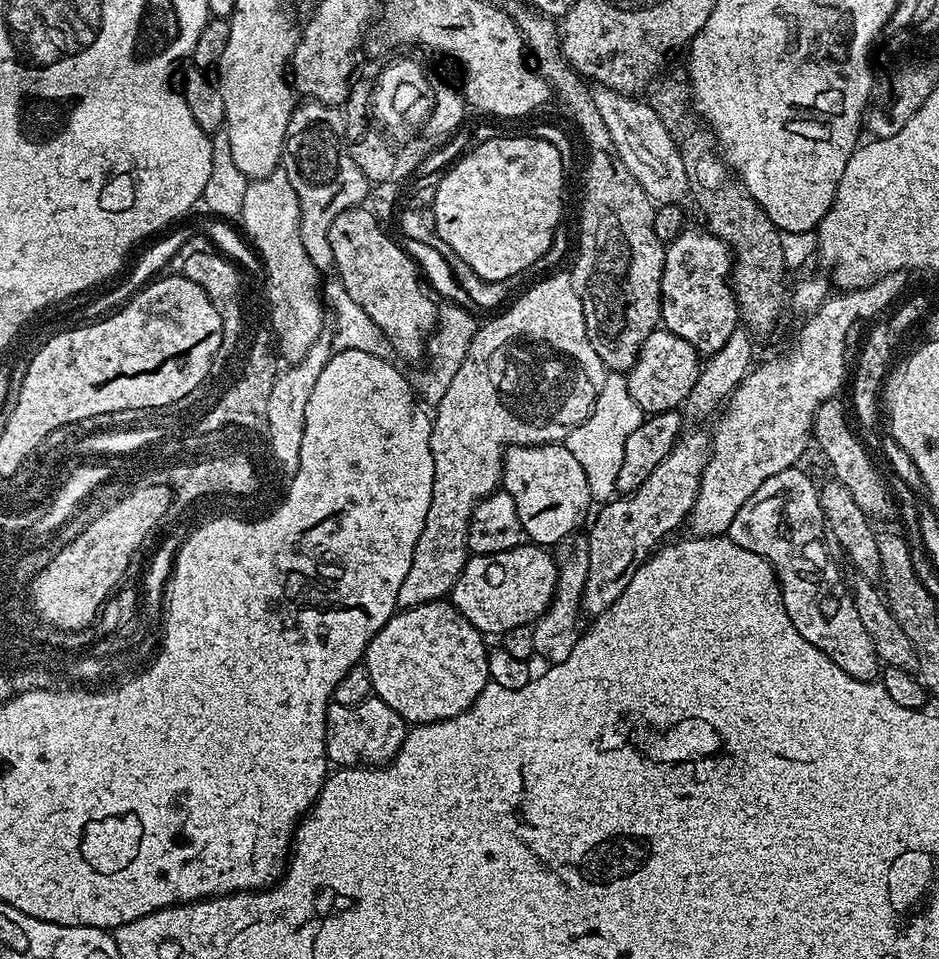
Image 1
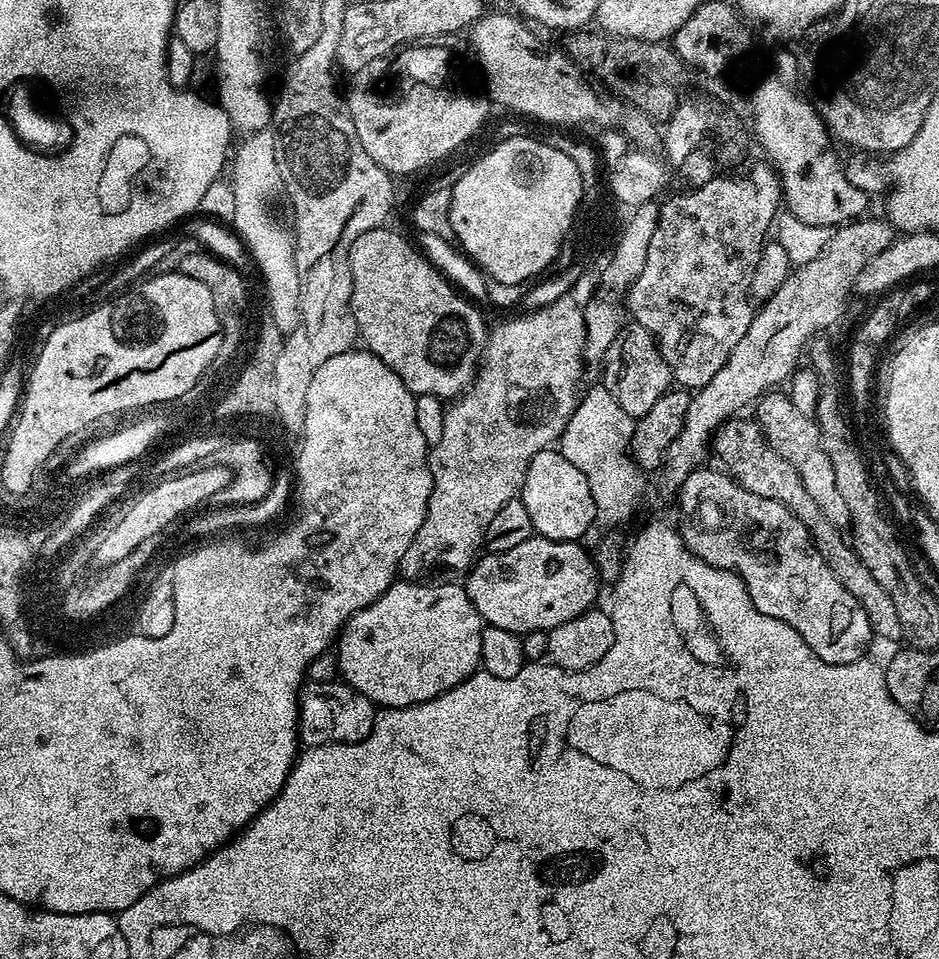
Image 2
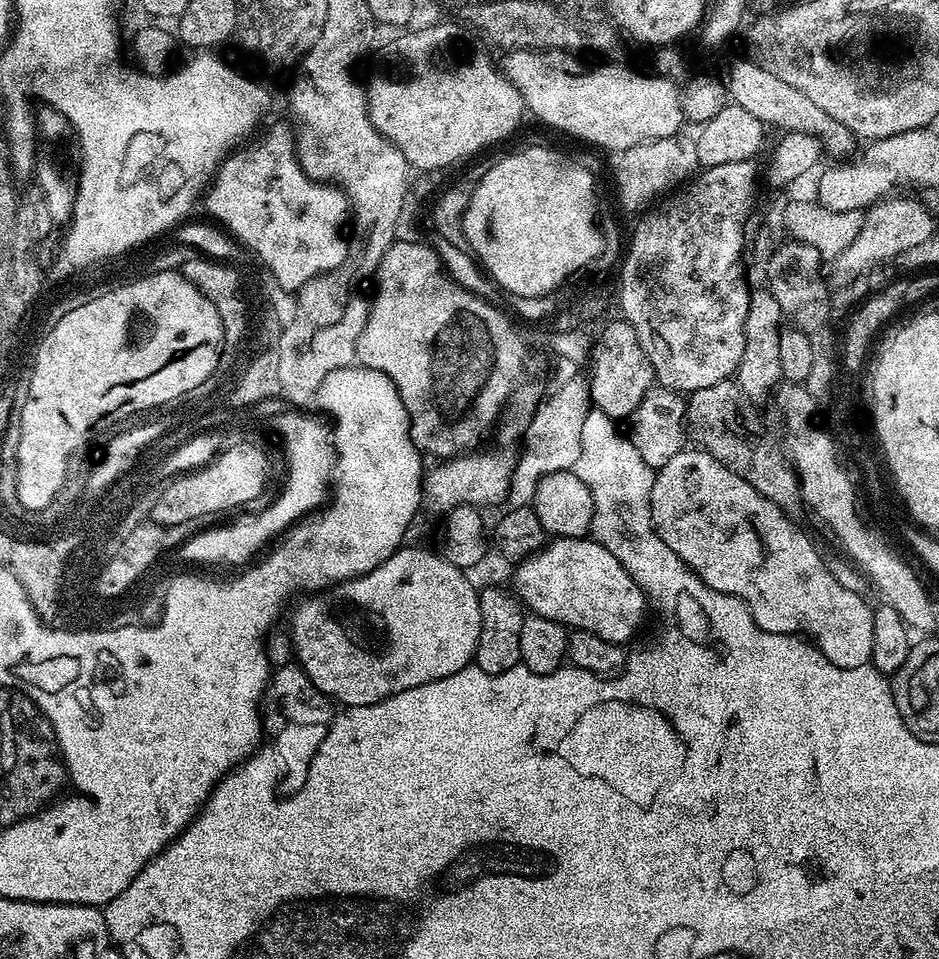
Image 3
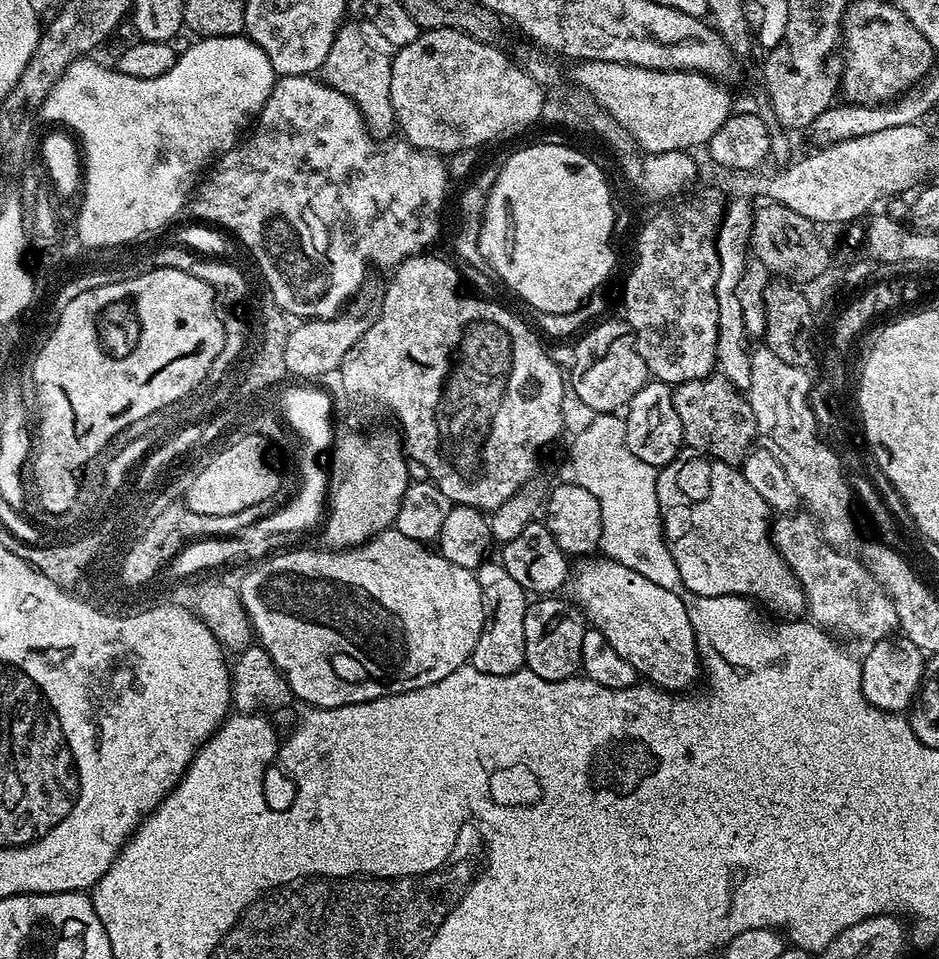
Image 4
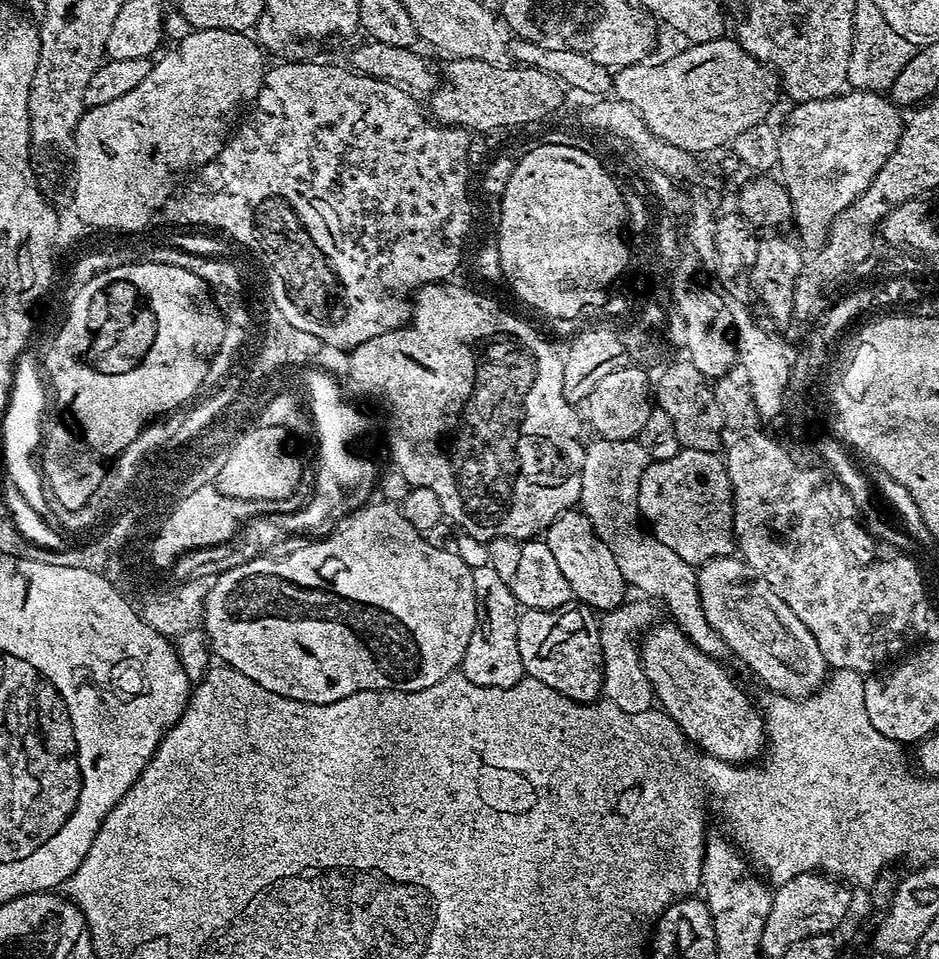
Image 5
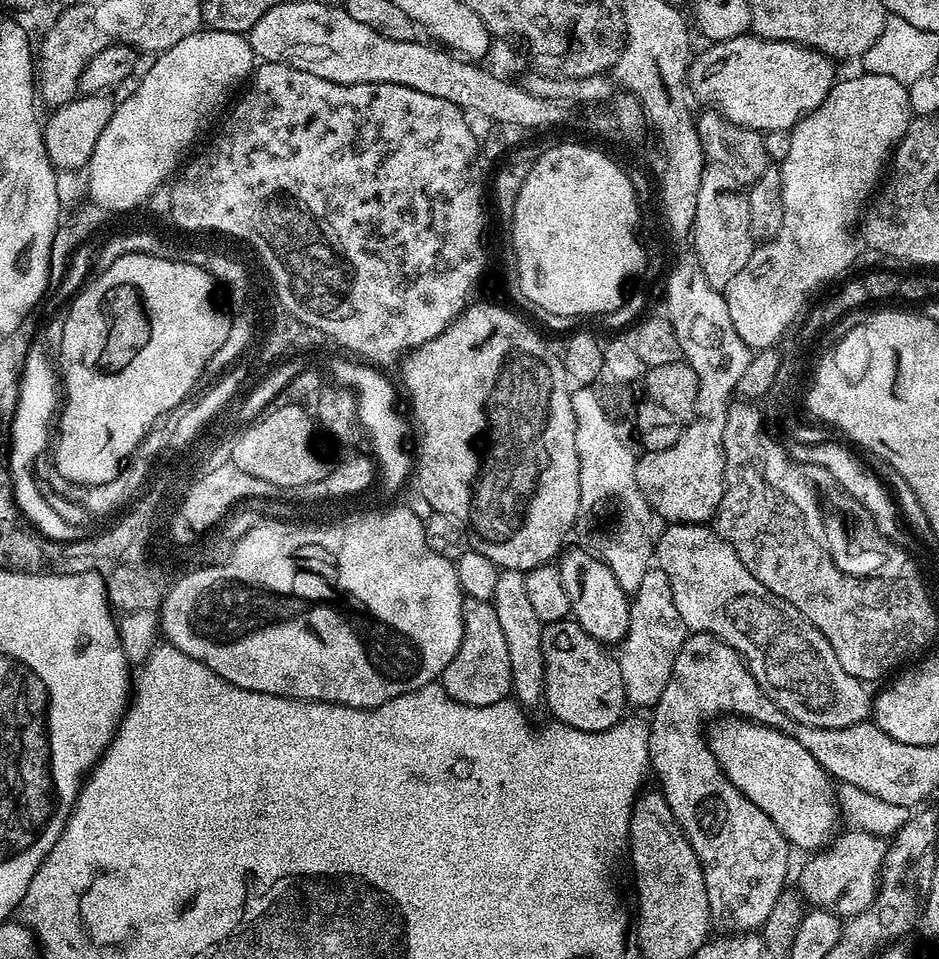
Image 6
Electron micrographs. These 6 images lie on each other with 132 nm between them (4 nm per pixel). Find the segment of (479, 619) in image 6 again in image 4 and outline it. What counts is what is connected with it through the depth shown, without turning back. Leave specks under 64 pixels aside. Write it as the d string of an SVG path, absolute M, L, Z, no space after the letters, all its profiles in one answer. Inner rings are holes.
M484 562L475 569L476 581L482 590L484 603L484 629L472 651L471 667L482 670L482 674L514 674L525 667L526 658L526 610L530 603L529 593L504 569L499 562Z

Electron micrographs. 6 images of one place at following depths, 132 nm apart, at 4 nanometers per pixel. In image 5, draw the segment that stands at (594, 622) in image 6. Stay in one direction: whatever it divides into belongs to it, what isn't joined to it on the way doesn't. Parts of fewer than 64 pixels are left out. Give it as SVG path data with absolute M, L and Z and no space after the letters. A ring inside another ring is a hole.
M583 511L563 512L548 527L546 539L550 546L550 554L554 554L554 559L558 562L558 570L562 570L562 578L570 582L573 597L581 605L603 614L624 603L626 581L622 570L618 570L618 562L614 554L608 549L608 544L602 542L602 538L598 538L590 518L585 516Z

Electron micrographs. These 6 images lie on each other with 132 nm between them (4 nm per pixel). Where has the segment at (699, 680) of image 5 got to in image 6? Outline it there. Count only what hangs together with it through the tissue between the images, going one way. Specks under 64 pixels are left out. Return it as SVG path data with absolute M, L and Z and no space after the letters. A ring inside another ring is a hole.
M720 718L715 721L715 724L716 733L707 737L708 748L719 762L725 778L737 788L740 794L773 820L774 826L784 835L793 849L823 849L837 835L838 802L834 797L834 784L832 788L823 766L816 761L819 760L817 753L802 746L802 742L790 738L780 729L757 724L755 720Z

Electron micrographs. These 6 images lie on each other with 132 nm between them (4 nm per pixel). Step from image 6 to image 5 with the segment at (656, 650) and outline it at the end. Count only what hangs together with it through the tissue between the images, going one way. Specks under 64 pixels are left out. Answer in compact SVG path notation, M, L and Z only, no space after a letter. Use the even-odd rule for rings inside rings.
M625 599L617 608L599 617L600 646L604 663L602 696L607 703L618 706L618 710L626 710L626 714L642 714L649 711L654 704L652 687L640 661L638 637L657 619L655 608L657 605L651 599L643 599Z

